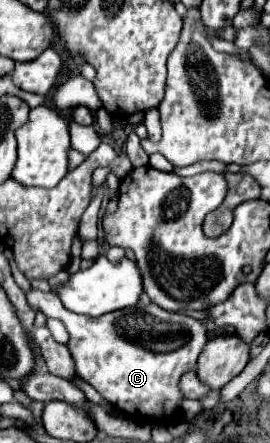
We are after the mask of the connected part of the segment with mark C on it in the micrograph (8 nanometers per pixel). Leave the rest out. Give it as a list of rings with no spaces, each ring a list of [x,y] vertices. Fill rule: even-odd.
[[[29,289],[25,297],[27,297],[27,303],[33,307],[33,311],[41,311],[45,317],[63,321],[63,325],[67,327],[71,335],[71,341],[67,347],[73,355],[77,375],[85,379],[91,387],[95,387],[111,405],[121,407],[121,411],[125,411],[131,417],[135,415],[147,421],[171,421],[179,413],[183,395],[177,383],[185,371],[195,369],[197,357],[203,351],[205,343],[209,341],[207,329],[201,321],[159,309],[155,303],[135,305],[123,311],[113,311],[109,315],[91,319],[87,315],[77,315],[77,313],[67,311],[53,291],[43,293],[39,289]]]

